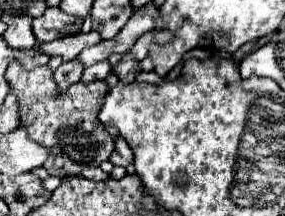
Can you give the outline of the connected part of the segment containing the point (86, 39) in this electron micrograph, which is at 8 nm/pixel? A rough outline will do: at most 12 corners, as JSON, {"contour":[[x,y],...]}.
{"contour":[[96,31],[40,43],[38,51],[72,61],[82,49],[100,43]]}

